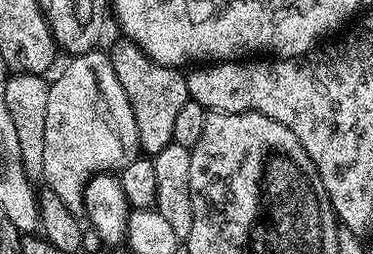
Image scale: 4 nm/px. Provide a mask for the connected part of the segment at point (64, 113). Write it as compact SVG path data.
M93 51L78 53L71 58L72 61L56 78L51 78L46 99L46 151L42 154L44 164L43 184L66 203L66 208L71 213L78 209L78 185L87 183L91 177L98 173L116 171L133 157L141 156L139 135L136 133L134 111L122 83L118 83L118 75L114 75L112 60L107 52Z

